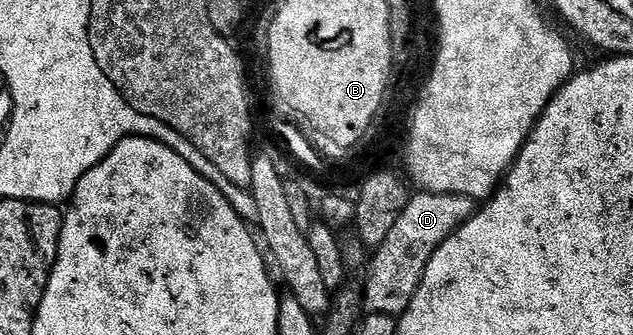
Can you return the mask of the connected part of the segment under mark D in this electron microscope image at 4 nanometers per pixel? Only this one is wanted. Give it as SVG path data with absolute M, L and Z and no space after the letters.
M419 191L411 195L404 210L396 218L396 226L388 230L388 238L373 251L374 261L364 281L364 303L370 312L398 318L405 312L420 282L424 270L436 250L458 227L474 217L475 201L460 194L436 194Z

